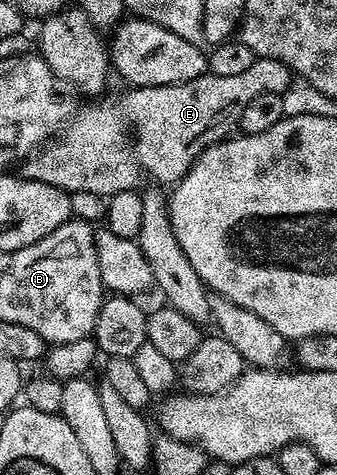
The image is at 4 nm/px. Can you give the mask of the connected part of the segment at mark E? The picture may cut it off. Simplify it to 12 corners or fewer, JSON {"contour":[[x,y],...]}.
{"contour":[[292,71],[127,88],[21,162],[21,176],[105,199],[146,172],[173,187]]}

